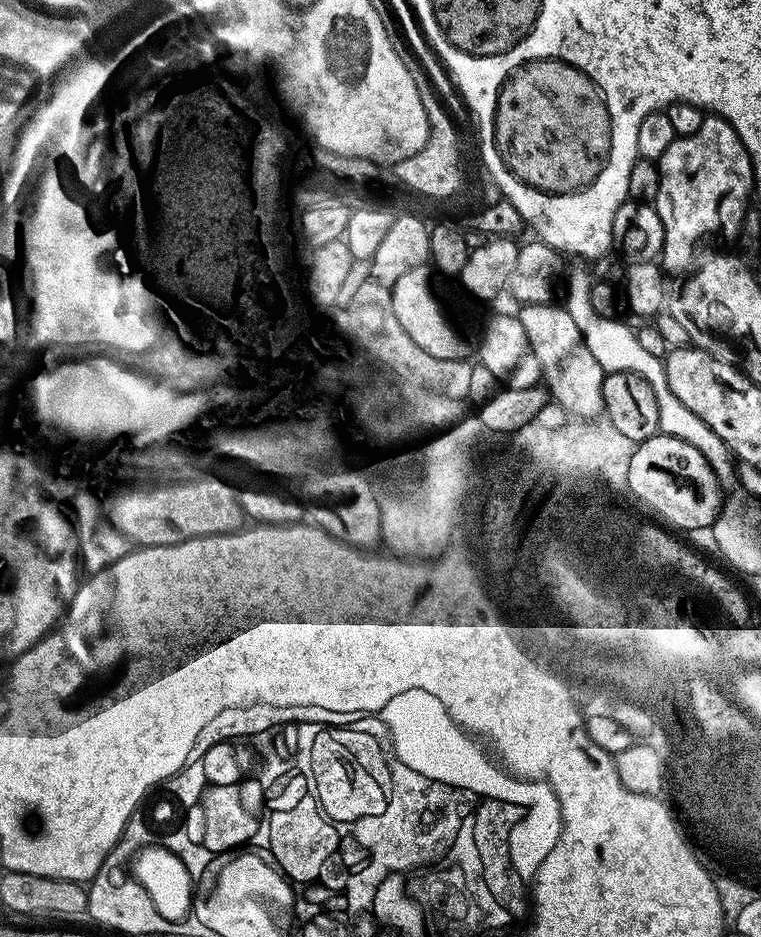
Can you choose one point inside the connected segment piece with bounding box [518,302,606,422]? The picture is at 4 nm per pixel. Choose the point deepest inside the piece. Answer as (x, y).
(572, 375)

